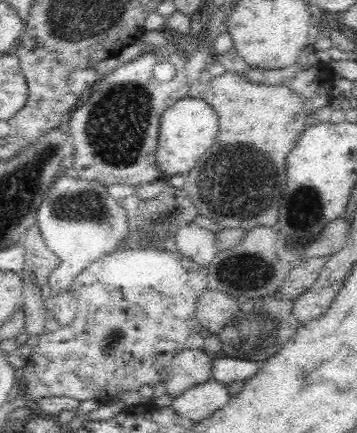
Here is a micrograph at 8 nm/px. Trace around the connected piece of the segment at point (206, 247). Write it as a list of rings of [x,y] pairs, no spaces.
[[[194,222],[178,228],[174,235],[177,250],[200,266],[208,267],[218,252],[214,232],[198,227]]]

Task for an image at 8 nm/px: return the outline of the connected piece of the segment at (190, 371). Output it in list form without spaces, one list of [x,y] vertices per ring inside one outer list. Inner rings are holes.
[[[201,348],[182,351],[172,360],[169,366],[169,376],[164,382],[167,393],[173,397],[180,396],[192,386],[212,379],[214,356],[205,353]]]

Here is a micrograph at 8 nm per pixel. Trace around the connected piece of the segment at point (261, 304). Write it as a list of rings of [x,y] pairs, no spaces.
[[[276,293],[256,298],[252,312],[239,310],[227,326],[217,332],[222,341],[220,355],[252,362],[266,361],[296,334],[299,322],[293,311],[294,300],[280,300]]]

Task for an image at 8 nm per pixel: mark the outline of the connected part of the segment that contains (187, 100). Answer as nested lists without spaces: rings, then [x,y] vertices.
[[[186,96],[172,104],[160,118],[156,164],[166,177],[186,175],[214,145],[219,132],[216,111],[203,98]]]

